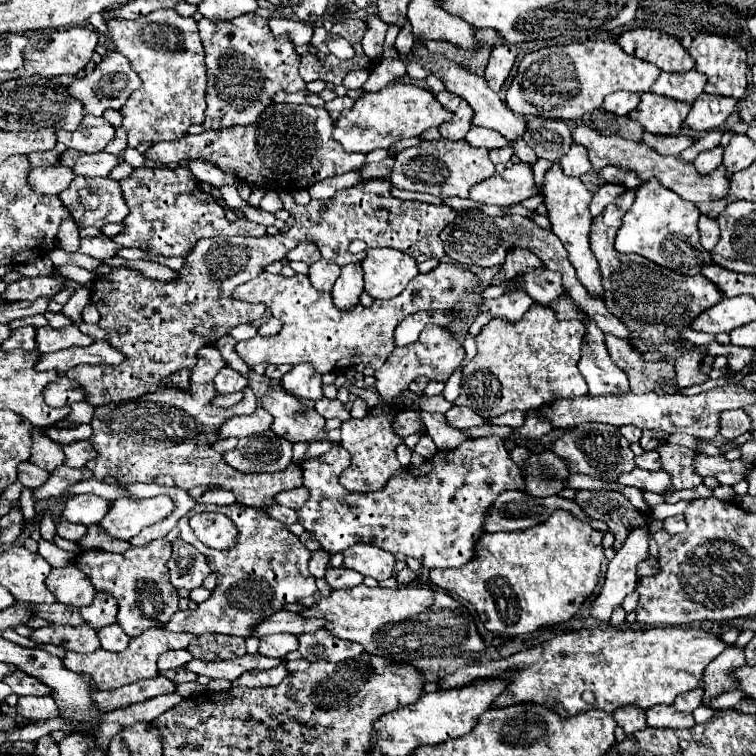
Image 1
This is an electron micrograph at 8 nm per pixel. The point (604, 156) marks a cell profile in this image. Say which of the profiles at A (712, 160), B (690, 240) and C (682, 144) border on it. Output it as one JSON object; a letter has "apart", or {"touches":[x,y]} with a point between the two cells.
{"A":{"touches":[701,173]},"B":{"touches":[669,189]},"C":{"touches":[657,151]}}

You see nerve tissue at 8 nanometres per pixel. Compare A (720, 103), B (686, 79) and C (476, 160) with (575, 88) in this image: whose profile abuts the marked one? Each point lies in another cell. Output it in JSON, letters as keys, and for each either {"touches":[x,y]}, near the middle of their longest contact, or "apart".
{"A":"apart","B":{"touches":[654,80]},"C":"apart"}

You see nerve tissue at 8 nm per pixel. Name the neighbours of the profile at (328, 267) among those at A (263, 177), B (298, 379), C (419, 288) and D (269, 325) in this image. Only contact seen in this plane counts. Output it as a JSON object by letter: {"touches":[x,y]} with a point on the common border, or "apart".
{"A":"apart","B":"apart","C":{"touches":[314,287]},"D":"apart"}

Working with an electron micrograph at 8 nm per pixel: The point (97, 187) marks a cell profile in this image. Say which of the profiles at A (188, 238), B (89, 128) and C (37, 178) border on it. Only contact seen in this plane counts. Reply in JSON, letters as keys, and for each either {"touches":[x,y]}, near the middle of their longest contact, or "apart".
{"A":{"touches":[124,201]},"B":"apart","C":{"touches":[67,185]}}

